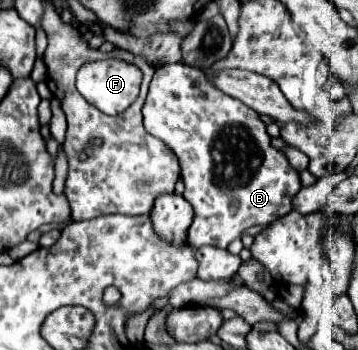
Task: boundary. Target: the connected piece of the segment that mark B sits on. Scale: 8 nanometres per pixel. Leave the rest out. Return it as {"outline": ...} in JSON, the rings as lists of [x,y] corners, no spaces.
{"outline":[[[183,63],[157,67],[143,105],[143,125],[151,135],[165,141],[181,163],[181,179],[185,183],[183,197],[195,211],[187,237],[191,247],[197,249],[203,245],[213,245],[225,249],[233,239],[241,237],[245,229],[269,225],[277,217],[291,211],[291,199],[301,189],[299,173],[291,167],[287,157],[271,145],[271,137],[259,113],[215,89],[203,71]]]}

